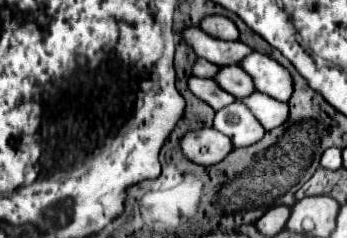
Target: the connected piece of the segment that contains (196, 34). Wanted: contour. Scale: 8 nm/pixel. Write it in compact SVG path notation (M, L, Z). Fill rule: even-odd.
M191 27L191 29L185 29L183 31L183 37L185 41L191 45L191 49L207 59L209 63L215 63L215 65L239 65L245 55L253 53L253 49L241 41L219 41L219 39L213 39L209 37L207 33L203 33L199 27Z

